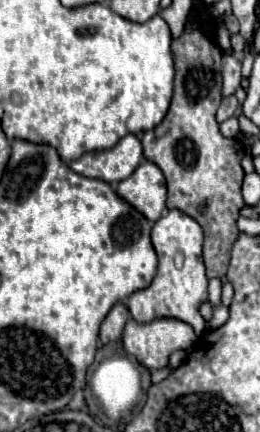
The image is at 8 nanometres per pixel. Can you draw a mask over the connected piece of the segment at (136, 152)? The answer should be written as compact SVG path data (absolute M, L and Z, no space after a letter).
M128 134L114 148L100 152L86 152L82 158L70 162L70 168L88 178L100 178L104 182L120 182L128 178L142 162L142 144L138 136Z

